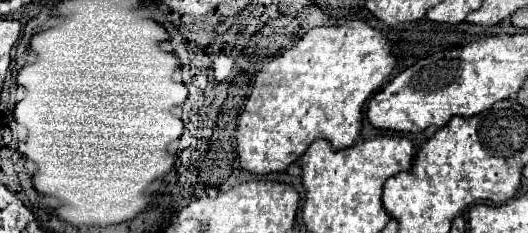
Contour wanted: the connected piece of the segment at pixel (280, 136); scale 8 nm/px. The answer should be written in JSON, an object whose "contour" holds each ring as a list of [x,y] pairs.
{"contour":[[[349,19],[343,25],[333,27],[313,27],[289,51],[271,59],[257,73],[251,95],[245,99],[239,115],[239,127],[235,133],[241,167],[255,175],[281,173],[319,137],[331,141],[335,149],[351,147],[363,129],[365,103],[375,95],[377,89],[383,87],[385,79],[395,71],[395,67],[397,57],[393,53],[393,41],[363,19]]]}

